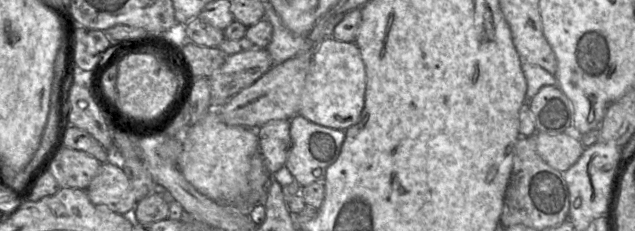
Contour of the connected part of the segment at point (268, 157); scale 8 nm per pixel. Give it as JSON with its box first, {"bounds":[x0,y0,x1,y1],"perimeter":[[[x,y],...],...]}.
{"bounds":[257,120,290,174],"perimeter":[[[271,120],[257,129],[259,151],[266,168],[274,174],[285,165],[290,147],[290,120]]]}

